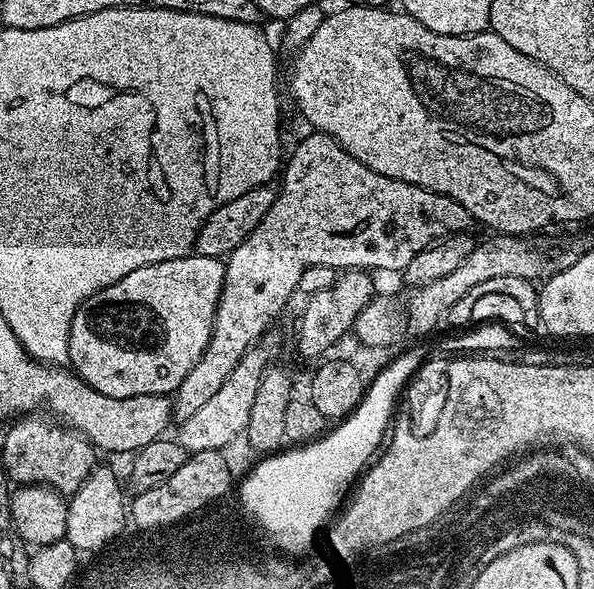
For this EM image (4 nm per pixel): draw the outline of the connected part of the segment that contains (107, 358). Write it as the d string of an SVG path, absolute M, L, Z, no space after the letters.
M189 255L162 263L150 263L146 267L138 267L138 271L130 271L130 275L122 275L122 279L118 279L118 283L110 283L110 287L90 295L80 304L78 311L74 311L74 319L70 323L68 365L74 370L76 376L87 383L91 389L102 395L110 395L110 399L130 399L130 395L175 394L177 387L182 383L182 379L186 379L186 375L194 367L194 363L198 363L198 359L202 359L202 351L206 351L206 343L210 343L210 335L214 327L214 315L218 307L218 299L222 295L223 286L224 261L219 257Z

